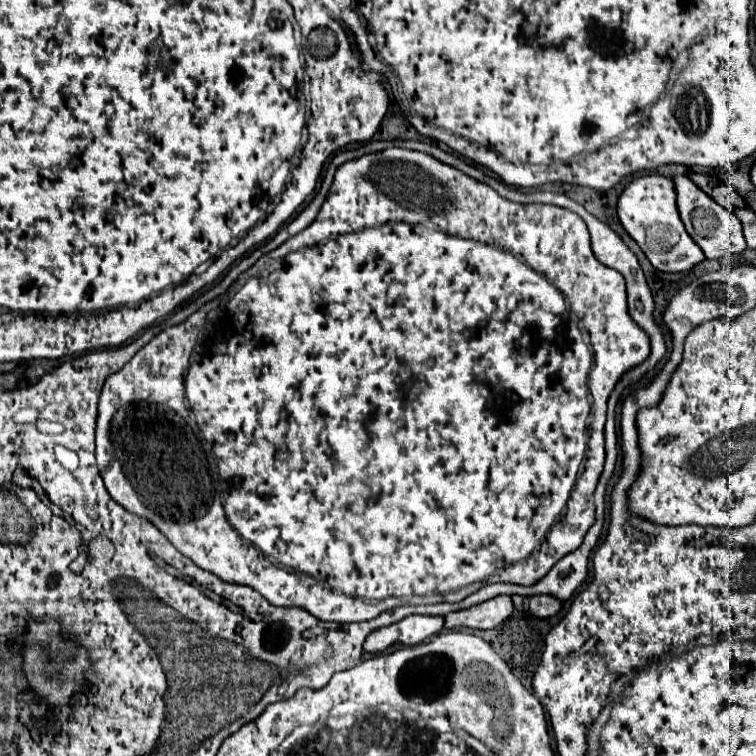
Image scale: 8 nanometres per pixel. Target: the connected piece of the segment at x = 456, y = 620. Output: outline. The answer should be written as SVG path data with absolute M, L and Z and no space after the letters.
M497 596L483 604L451 612L445 616L445 628L473 628L473 630L487 630L495 628L499 622L503 622L513 612L511 596Z

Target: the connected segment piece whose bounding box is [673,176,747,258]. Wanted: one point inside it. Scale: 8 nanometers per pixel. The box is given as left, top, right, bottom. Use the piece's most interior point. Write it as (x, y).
(716, 229)

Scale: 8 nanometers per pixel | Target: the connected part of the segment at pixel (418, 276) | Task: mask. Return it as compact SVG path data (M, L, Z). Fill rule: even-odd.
M387 148L387 150L383 150L383 152L375 152L375 154L365 154L365 156L361 156L361 158L357 158L357 160L351 160L351 162L345 162L345 164L343 164L343 166L341 166L341 168L339 168L339 170L337 170L337 174L335 174L335 180L333 180L333 186L331 186L331 190L329 190L329 196L327 196L327 200L325 200L325 204L323 204L323 208L321 208L321 212L319 212L319 216L317 216L317 220L315 220L315 224L311 224L311 226L309 226L309 228L307 228L307 230L303 230L303 232L299 232L299 234L295 234L295 236L291 236L291 240L287 240L287 242L285 242L285 246L287 246L287 250L289 250L289 254L285 254L285 256L281 256L281 258L277 258L277 260L275 260L275 258L271 258L271 260L265 260L265 256L263 256L263 258L261 258L261 260L259 260L259 268L263 268L263 270L261 270L261 272L259 272L259 274L257 274L257 276L253 276L253 278L249 278L249 280L247 280L247 282L245 282L245 284L243 284L243 286L241 286L241 288L239 288L239 290L237 290L237 292L235 292L235 294L233 294L233 296L231 296L231 298L229 298L229 300L227 300L227 302L225 302L225 304L223 304L223 308L219 308L219 310L215 310L215 312L209 312L209 310L211 310L211 304L209 304L209 306L203 306L203 308L201 308L201 310L199 310L199 312L195 312L195 314L193 314L193 316L191 316L191 320L185 320L185 322L183 322L183 324L179 324L179 326L171 326L171 328L165 328L165 330L163 330L163 332L161 332L161 334L157 334L157 336L155 336L155 338L153 338L153 340L151 340L151 342L149 342L149 344L147 344L147 346L145 346L145 348L143 348L143 350L139 350L139 352L137 352L137 354L135 354L135 356L133 356L133 358L131 358L131 360L129 360L129 362L127 362L127 364L125 364L125 366L123 366L123 368L121 368L121 370L119 370L119 372L115 372L115 374L111 374L111 376L109 376L109 378L107 378L107 382L105 382L105 386L103 386L103 392L101 392L101 400L99 400L99 418L97 418L97 432L95 432L95 436L97 436L97 450L95 450L95 454L97 454L97 466L99 466L99 472L101 472L101 476L103 476L103 482L105 482L105 488L107 488L107 492L109 492L109 494L111 494L111 498L113 498L113 500L115 500L115 502L121 502L121 506L123 506L123 508L125 508L125 510L129 510L129 512L131 512L131 514L139 514L139 516L143 516L143 518L147 518L147 520L151 520L151 522L153 522L153 524L155 524L155 526L157 526L157 528L159 528L159 530L161 530L161 532L163 532L163 534L165 534L165 536L167 536L167 538L169 538L169 540L171 540L171 544L173 544L173 546L175 546L175 548L177 548L177 550L179 550L179 552L181 552L181 554L185 554L185 556L187 556L187 558L191 558L191 560L193 560L193 562L195 562L195 564L197 564L197 566L199 566L199 568L203 568L203 570L209 570L209 572L213 572L213 574L217 574L217 576L219 576L219 578L221 578L221 580L225 580L225 582L235 582L235 584L247 584L247 586L251 586L251 588L255 588L255 590L257 590L257 592L259 592L259 594L263 594L263 596L265 596L265 598L267 598L267 600L269 600L269 602L271 602L271 604L275 604L275 606L303 606L303 608L307 608L307 610L309 610L309 612L311 612L311 614L313 614L313 616L317 616L317 618L321 618L321 620L333 620L333 622L341 622L341 624L347 624L347 622L365 622L365 620L371 620L371 618L375 618L375 616L379 616L379 614L381 614L381 612L387 612L387 610L395 610L395 608L399 608L399 606L412 606L412 605L414 605L414 604L416 604L416 605L419 605L419 604L436 604L436 603L441 603L441 602L448 602L448 603L455 603L455 602L460 602L460 601L461 601L461 600L463 600L463 599L465 599L465 598L466 598L466 597L467 597L467 596L469 596L469 595L471 595L471 594L473 594L473 593L474 593L474 592L473 592L473 586L471 586L471 584L473 584L473 582L479 582L479 580L485 580L485 578L487 578L487 576L495 576L495 572L503 572L503 582L505 582L505 583L512 583L512 584L523 584L523 586L531 586L531 584L535 584L535 582L537 582L537 580L541 580L541 578L543 578L543 576L545 576L545 574L547 574L547 572L549 572L549 570L551 570L551 566L553 566L553 564L555 564L555 562L557 562L557 560L559 560L559 558L563 558L563 556L565 556L565 554L569 554L569 552L573 552L573 550L577 550L577 548L579 548L579 546L581 546L581 542L583 542L583 536L585 536L585 532L587 532L587 530L589 530L589 526L591 526L591 524L593 524L593 522L595 522L595 506L593 506L593 490L595 490L595 484L597 484L597 480L599 480L599 474L601 474L601 470L603 470L603 462L605 462L605 440L603 440L603 426L605 426L605 412L607 412L607 398L609 398L609 394L611 394L611 390L613 390L613 386L615 386L615 382L617 382L617 380L619 380L619 378L621 378L621 374L623 374L623 372L627 372L627 370L629 370L629 368L633 368L633 366L637 366L637 364L641 364L641 362L643 362L643 360L645 360L645 358L647 358L647 356L649 356L649 338L647 338L647 334L645 334L645 332L643 332L643 330L641 330L641 328L639 328L639 326L637 326L637 324L635 324L635 322L633 322L633 320L631 320L631 316L629 316L629 314L627 314L627 296L625 296L625 280L623 280L623 276L621 276L621 274L619 274L619 272L617 272L617 270L613 270L613 268L607 268L607 266L603 266L603 264L601 264L601 262L599 262L599 260L597 260L597 258L595 258L595 256L593 256L593 250L591 250L591 244L589 244L589 232L587 232L587 226L585 226L585 224L583 224L583 220L581 220L581 218L579 218L579 216L577 216L577 214L575 214L575 212L571 212L571 210L565 210L565 208L559 208L559 206L553 206L553 204L519 204L519 202L511 202L511 200L507 200L507 198L503 198L503 196L499 196L499 194L497 194L497 192L495 192L495 190L493 190L493 188L491 188L491 186L487 186L487 184L483 184L483 182L479 182L479 180L471 180L471 176L465 176L465 174L463 174L463 172L459 172L459 170L457 170L457 168L451 168L451 166L449 166L449 164L443 164L443 162L441 162L441 160L435 160L435 158L433 158L433 156L429 156L429 154L421 154L421 152L415 152L415 150L403 150L403 148ZM427 222L431 222L431 224L435 224L435 226L439 226L439 228L441 228L441 230L443 230L443 232L441 232L441 230L431 230L431 228L429 228L429 226L425 226L425 224L427 224ZM561 292L563 292L563 296L565 296L565 298L567 298L567 300L569 300L569 306L571 306L571 312L575 312L575 314L577 314L577 318L579 318L579 322L581 322L581 324L583 324L583 326L585 326L585 328L587 328L587 332L589 332L589 336L591 336L591 344L593 344L593 342L601 342L601 346L603 346L603 352L601 352L601 350L599 350L599 352L595 352L595 364L593 364L593 368L591 368L591 370L590 370L590 372L589 372L589 366L591 366L591 352L589 352L589 348L587 348L587 344L585 344L585 342L583 342L583 338L581 338L581 332L579 332L579 328L577 328L577 324L571 324L571 322L569 322L569 314L567 314L567 306L565 306L565 298L563 298L563 296L561 296ZM202 326L203 326L203 328L205 328L205 330L207 330L207 338L205 338L205 340L203 340L203 342L201 342L201 344L199 344L199 346L201 346L201 349L200 349L200 348L199 348L199 347L195 347L195 345L196 345L196 346L197 346L197 345L198 345L198 341L197 341L197 340L196 340L196 339L197 339L197 337L198 337L198 336L199 336L199 333L200 333L200 330L201 330L201 328L202 328ZM188 368L189 368L189 372L187 372L187 378L185 378L185 394L187 394L187 400L189 400L189 408L191 408L191 412L193 412L193 414L195 414L195 420L197 420L197 426L199 426L199 430L201 430L201 432L203 432L203 436L205 436L205 440L207 440L207 442L209 442L209 444L211 444L211 446L213 446L213 452L215 452L215 456L217 456L217 460L219 460L219 462L217 462L217 466L219 466L219 476L221 476L221 478L223 478L223 480L225 480L225 482L227 482L227 492L225 492L225 512L223 512L223 504L221 504L221 500L217 500L217 502L213 502L213 504L211 504L211 494L215 494L215 490L213 490L213 484L211 484L211 476L209 476L209 462L207 462L207 456L205 456L205 450L203 450L203 446L201 446L201 440L199 440L199 436L197 436L197 430L195 430L195 428L193 428L193 424L191 424L191 422L193 422L193 420L191 420L191 412L189 412L189 408L187 408L187 404L185 404L185 396L183 396L183 376L185 376L185 370L188 370ZM589 392L591 392L591 398L592 398L592 400L593 400L593 404L592 404L592 407L591 407L591 412L592 412L592 413L593 413L593 421L592 421L592 423L591 423L591 425L590 425L590 427L589 427L589 429L588 429L588 442L587 442L587 451L586 451L586 456L585 456L585 430L587 430L587 416L589 416L589 400L587 400L587 394L589 394ZM583 456L585 456L585 457L586 457L586 459L585 459L585 461L584 461L584 470L583 470L583 472L582 472L582 474L581 474L581 475L580 475L580 476L579 476L579 480L577 480L577 472L579 472L579 468L581 468L581 462L583 462ZM565 504L567 504L567 512L565 512L565 516L563 516L563 518L561 518L561 510L563 510L563 508L565 508Z

